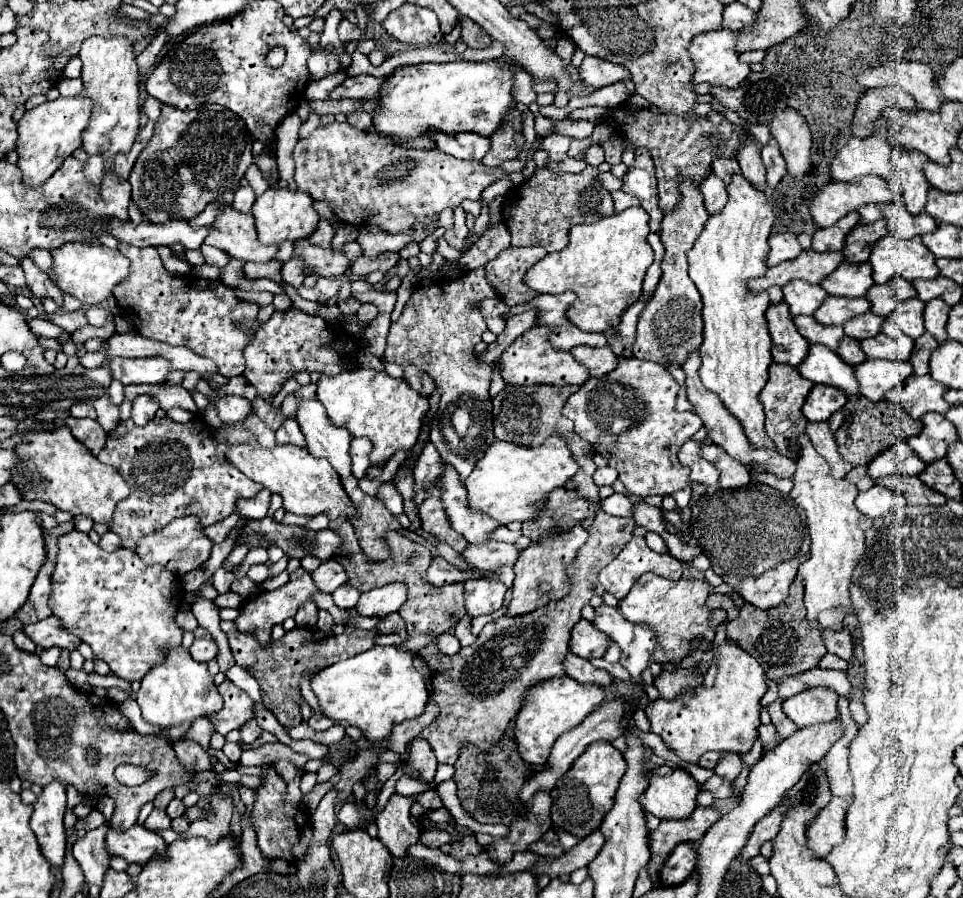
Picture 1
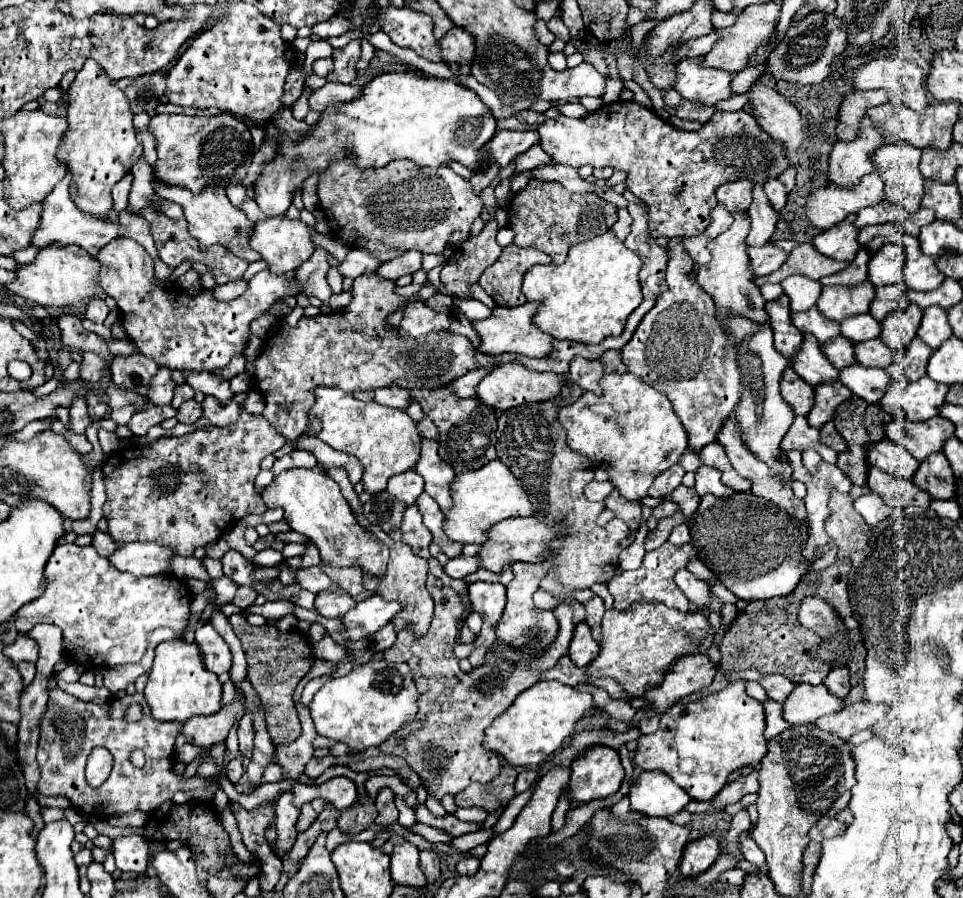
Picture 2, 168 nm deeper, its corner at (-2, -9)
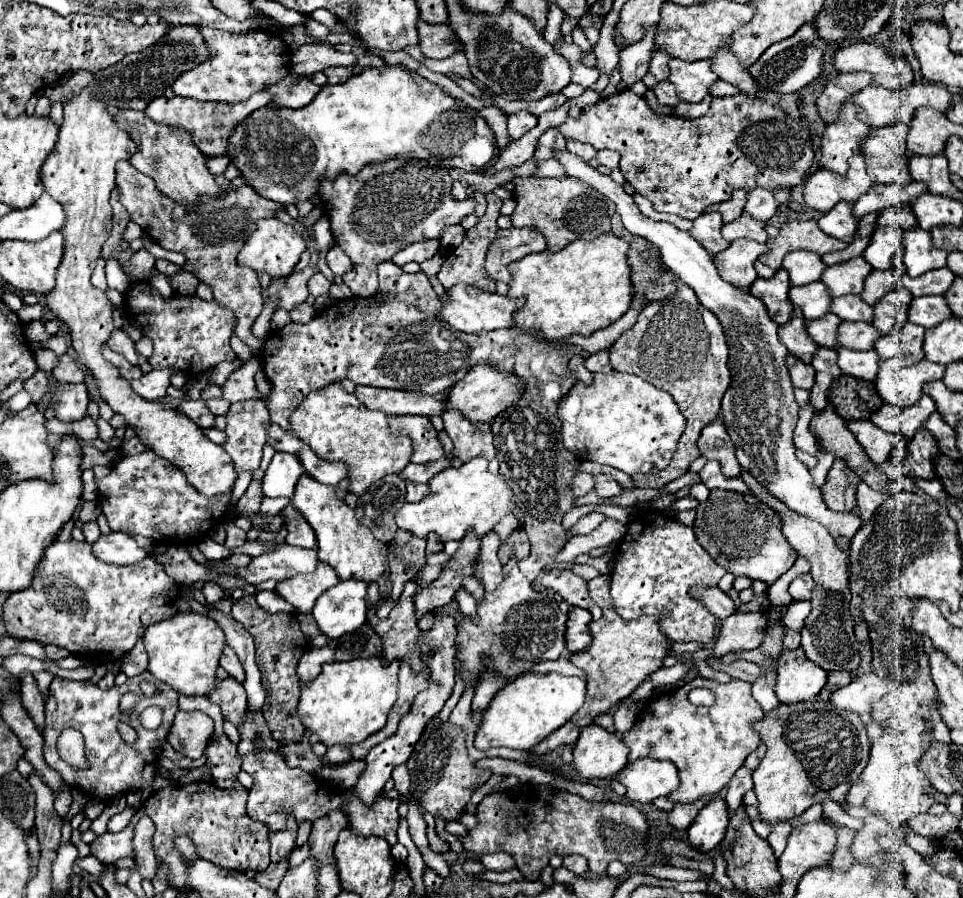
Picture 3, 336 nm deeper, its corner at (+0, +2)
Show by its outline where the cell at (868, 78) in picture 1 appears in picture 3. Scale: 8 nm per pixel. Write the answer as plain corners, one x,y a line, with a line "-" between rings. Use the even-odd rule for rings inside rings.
851,44
833,54
833,66
839,72
869,72
875,84
891,90
903,90
913,84
913,70
909,62
891,58
877,44

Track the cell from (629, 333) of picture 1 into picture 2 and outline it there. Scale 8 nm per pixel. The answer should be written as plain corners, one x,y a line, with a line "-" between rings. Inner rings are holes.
609,349
609,351
605,351
605,353
603,353
603,361
605,361
605,371
607,371
607,373
611,373
611,371
615,371
615,373
625,373
625,371
627,371
627,365
623,363
619,349

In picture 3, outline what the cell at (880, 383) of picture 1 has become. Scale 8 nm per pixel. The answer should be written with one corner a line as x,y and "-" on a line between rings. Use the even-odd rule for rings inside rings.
837,348
837,352
839,352
839,368
843,370
843,374
851,374
867,382
873,382
877,378
879,356
875,350
857,352
849,348

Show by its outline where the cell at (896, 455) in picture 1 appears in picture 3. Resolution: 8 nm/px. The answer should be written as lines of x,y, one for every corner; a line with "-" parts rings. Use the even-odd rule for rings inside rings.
849,420
847,428
855,434
857,442
863,446
865,454
869,456
869,460
873,464
883,464
889,460
893,448
897,444
901,444
897,434
885,432
881,428
877,428
873,422
869,420

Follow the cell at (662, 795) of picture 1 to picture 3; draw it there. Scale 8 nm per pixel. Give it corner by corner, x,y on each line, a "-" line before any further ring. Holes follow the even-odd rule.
639,758
629,762
617,780
627,788
625,798
631,802
653,802
659,796
667,796
679,786
677,768
667,760

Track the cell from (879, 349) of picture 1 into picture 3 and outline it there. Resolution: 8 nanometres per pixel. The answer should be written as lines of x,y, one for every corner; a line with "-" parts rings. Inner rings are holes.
841,322
837,342
843,348
851,350
871,350
879,340
879,330
867,322

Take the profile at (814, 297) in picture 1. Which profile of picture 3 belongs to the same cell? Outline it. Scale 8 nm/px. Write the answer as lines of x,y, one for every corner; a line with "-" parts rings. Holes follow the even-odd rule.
793,250
783,260
783,268
789,272
791,284
803,286
821,278
827,264
821,260
819,254
811,250

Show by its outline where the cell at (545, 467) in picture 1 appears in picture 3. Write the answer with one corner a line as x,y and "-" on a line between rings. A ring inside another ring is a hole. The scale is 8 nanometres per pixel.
473,458
461,468
447,468
435,474
429,480
429,494
415,504
405,502
401,510
395,512
395,524
401,530
411,532
417,538
425,538
433,532
439,542
461,540
467,530
473,530
477,536
483,536
493,530
493,526
509,512
515,512
521,524
524,524
523,513
515,506
511,488
501,474
491,474
487,470
485,458

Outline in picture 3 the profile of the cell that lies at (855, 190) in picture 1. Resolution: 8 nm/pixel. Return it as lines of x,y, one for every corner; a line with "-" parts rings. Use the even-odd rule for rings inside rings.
855,154
849,158
849,170
841,178
837,172
819,168
815,170
803,188
803,196
807,206
827,212
831,210
839,200
855,202
859,196
863,196
873,186
873,180
869,178
865,170
865,158
863,154

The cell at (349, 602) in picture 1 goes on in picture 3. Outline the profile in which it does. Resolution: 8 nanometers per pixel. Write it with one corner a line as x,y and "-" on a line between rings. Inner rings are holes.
319,562
313,574
299,574
277,582
275,592
291,606
295,606
299,612
311,612
315,600
335,584
339,584
339,576
335,574
335,570

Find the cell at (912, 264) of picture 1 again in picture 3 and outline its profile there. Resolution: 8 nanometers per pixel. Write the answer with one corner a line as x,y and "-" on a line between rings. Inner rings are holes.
915,228
903,232
903,248
903,262
909,276
921,276
929,270
943,268
947,264
947,252
933,246
931,234
927,230

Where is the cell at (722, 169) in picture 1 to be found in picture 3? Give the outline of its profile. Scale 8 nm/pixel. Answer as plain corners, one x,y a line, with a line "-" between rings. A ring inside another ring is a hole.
735,190
735,194
733,194
731,200
719,202
719,204
713,204
713,206
707,206
707,212
719,212
723,216
723,224
729,224
729,222
733,222
733,220
737,220
741,216
745,198
747,198
747,192

